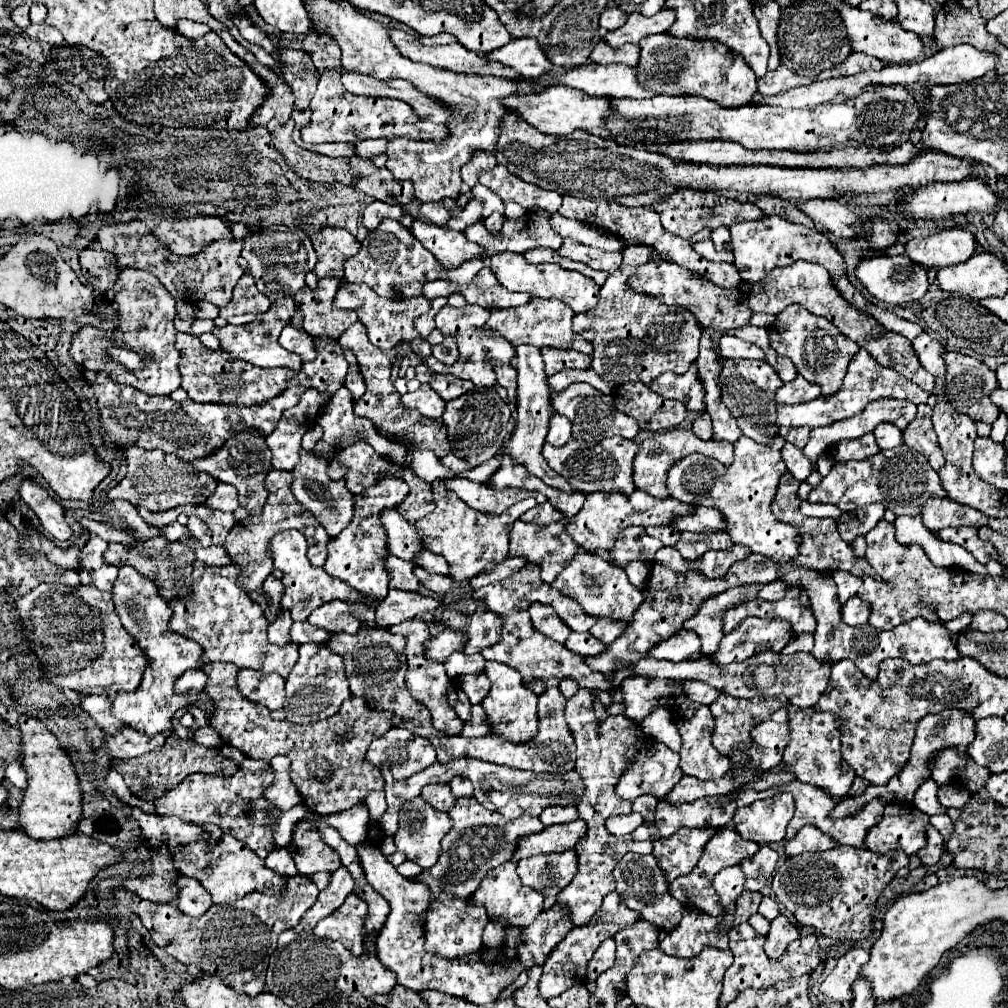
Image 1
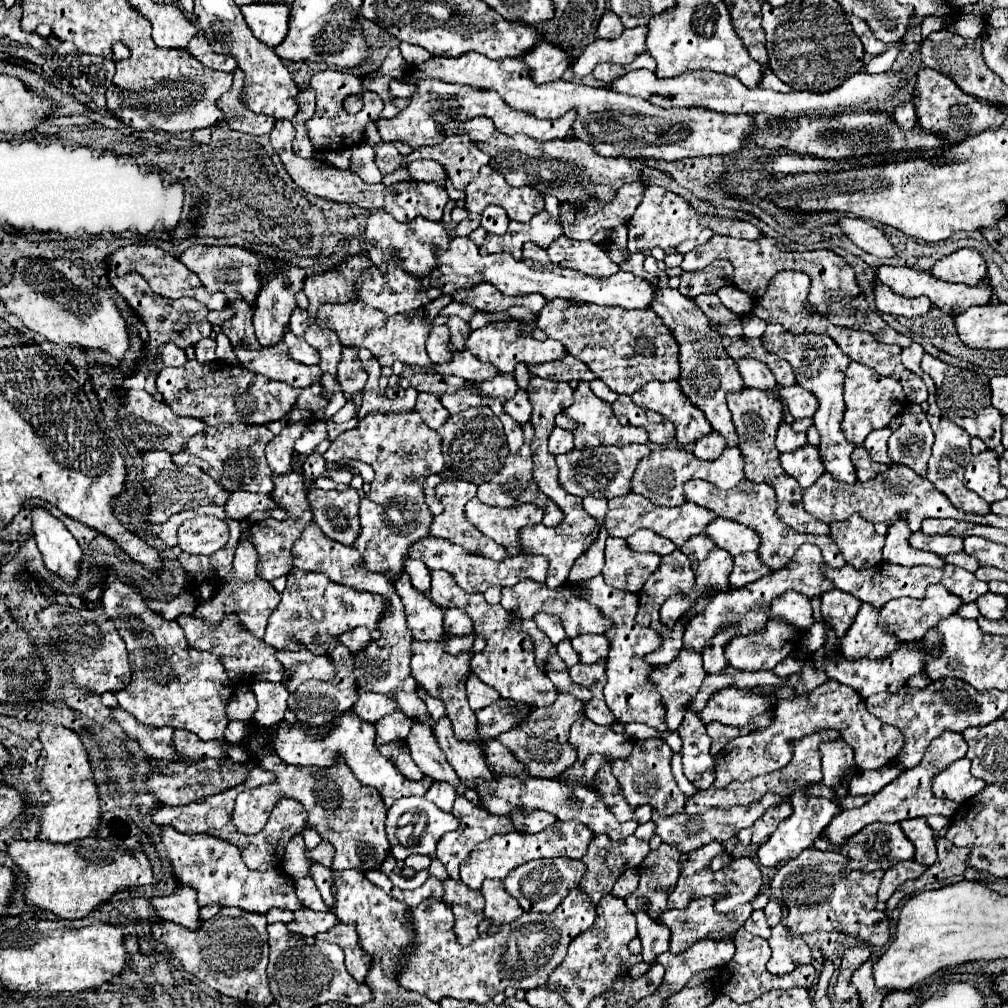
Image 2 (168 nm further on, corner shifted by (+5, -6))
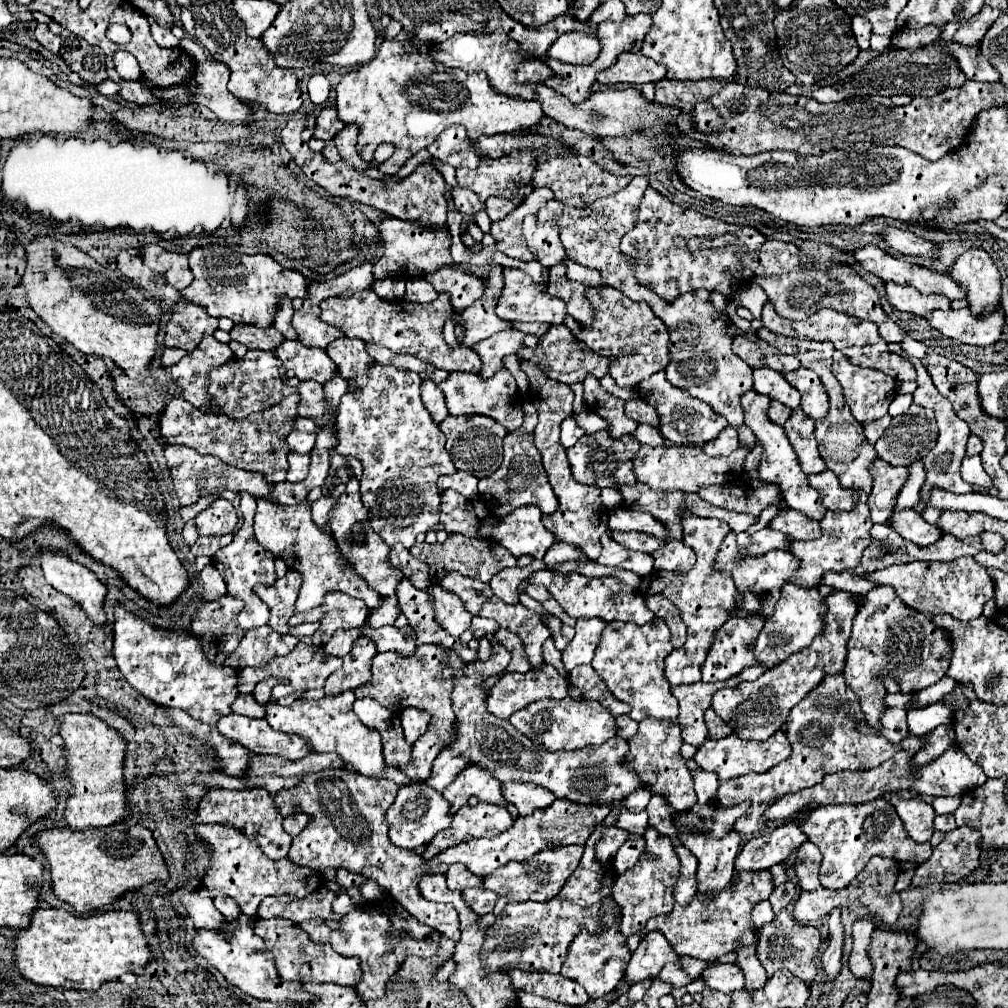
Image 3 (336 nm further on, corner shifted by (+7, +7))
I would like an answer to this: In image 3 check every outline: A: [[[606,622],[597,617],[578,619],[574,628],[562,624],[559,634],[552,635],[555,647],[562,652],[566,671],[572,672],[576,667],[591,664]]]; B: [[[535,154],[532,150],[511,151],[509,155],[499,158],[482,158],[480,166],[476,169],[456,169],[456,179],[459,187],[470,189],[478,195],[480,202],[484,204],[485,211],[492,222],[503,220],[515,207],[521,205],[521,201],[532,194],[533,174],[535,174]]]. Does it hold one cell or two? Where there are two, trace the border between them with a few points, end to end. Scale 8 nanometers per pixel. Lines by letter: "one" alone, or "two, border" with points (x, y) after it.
A: two, border (574, 628), (569, 644), (561, 651)
B: two, border (520, 201), (493, 195), (482, 203)

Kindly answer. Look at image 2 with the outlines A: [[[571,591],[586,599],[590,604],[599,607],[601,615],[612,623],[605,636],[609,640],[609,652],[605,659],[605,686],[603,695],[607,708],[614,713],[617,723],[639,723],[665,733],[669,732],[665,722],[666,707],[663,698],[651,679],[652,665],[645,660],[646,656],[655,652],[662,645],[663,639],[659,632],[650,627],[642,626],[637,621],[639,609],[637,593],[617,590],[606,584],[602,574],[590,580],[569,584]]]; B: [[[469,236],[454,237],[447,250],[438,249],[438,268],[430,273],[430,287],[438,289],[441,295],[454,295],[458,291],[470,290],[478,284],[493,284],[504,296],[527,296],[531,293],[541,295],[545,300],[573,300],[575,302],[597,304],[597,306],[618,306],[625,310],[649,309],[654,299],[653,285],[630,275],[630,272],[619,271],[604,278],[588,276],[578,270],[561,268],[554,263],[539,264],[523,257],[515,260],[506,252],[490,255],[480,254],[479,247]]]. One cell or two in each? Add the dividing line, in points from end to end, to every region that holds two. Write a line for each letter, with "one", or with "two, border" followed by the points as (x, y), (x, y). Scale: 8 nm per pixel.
A: one
B: one

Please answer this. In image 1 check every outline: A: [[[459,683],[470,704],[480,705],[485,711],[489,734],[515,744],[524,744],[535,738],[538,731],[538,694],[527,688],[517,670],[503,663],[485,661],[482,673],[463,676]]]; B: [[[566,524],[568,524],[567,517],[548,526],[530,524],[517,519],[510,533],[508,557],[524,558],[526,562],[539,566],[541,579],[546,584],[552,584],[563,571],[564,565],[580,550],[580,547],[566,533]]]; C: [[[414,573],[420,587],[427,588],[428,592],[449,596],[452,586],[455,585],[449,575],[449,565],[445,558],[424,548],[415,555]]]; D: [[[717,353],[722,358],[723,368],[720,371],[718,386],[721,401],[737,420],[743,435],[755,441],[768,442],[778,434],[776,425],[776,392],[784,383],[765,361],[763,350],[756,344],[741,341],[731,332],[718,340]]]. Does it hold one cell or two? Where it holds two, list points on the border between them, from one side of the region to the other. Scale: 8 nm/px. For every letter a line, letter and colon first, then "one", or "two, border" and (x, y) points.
A: two, border (481, 673), (488, 680), (489, 689), (480, 704)
B: one
C: two, border (414, 565), (421, 566), (429, 572), (448, 575)
D: two, border (722, 359), (726, 357), (756, 358), (764, 361)

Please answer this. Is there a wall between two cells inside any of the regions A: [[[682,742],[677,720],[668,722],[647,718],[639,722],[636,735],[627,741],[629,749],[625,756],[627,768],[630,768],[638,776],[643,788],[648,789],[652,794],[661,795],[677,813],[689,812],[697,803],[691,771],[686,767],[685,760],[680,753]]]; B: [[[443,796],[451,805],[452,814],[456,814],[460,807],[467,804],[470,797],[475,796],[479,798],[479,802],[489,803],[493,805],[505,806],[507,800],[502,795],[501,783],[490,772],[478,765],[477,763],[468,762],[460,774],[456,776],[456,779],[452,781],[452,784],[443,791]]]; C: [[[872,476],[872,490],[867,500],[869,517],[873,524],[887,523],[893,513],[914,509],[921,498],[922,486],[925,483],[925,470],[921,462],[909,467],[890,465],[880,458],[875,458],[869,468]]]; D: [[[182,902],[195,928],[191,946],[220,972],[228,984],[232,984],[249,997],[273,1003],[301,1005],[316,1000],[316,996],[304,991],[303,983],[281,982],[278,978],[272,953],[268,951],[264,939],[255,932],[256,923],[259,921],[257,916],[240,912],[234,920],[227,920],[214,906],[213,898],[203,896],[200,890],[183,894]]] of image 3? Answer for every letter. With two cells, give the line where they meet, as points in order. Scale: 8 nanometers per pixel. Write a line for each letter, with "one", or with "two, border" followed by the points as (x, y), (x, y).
A: one
B: one
C: two, border (908, 467), (908, 476), (897, 490), (893, 512)
D: two, border (227, 920), (216, 928), (200, 928), (195, 930)

